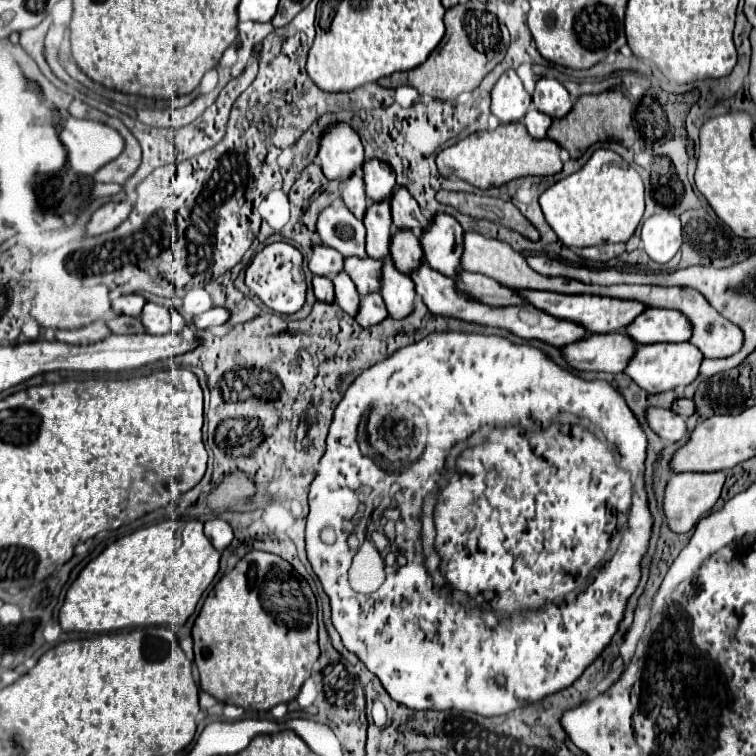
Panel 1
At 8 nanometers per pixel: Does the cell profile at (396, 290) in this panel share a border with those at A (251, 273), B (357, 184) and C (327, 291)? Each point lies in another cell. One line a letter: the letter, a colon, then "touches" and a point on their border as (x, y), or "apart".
A: apart
B: apart
C: apart

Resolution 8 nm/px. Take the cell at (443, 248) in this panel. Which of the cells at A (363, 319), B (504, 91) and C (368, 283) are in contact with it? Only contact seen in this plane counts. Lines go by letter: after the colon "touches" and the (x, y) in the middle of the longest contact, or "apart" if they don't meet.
A: apart
B: apart
C: apart

